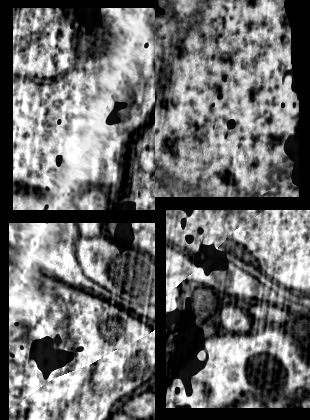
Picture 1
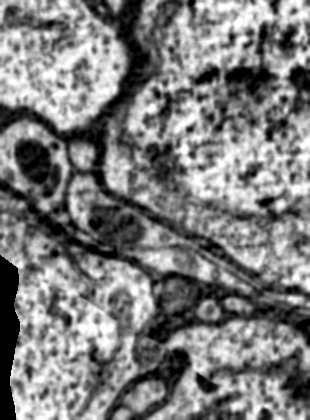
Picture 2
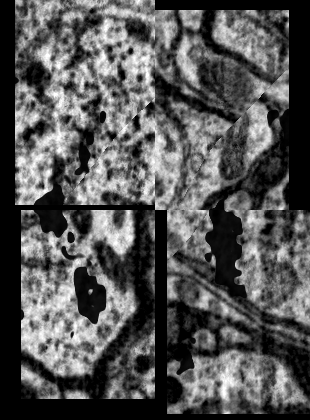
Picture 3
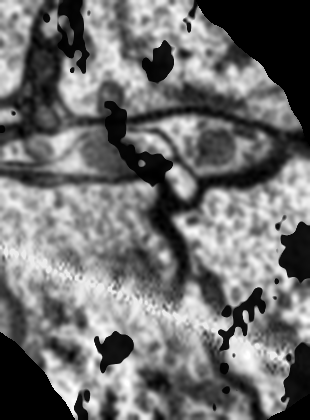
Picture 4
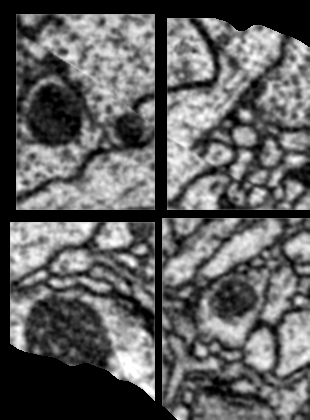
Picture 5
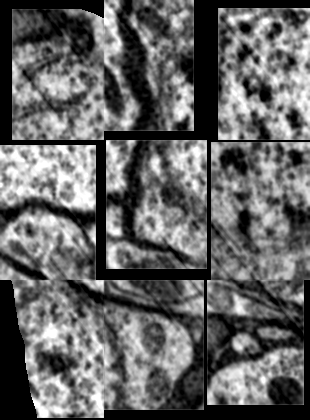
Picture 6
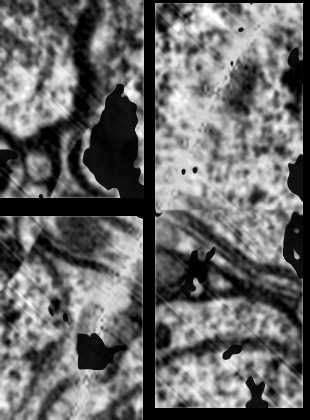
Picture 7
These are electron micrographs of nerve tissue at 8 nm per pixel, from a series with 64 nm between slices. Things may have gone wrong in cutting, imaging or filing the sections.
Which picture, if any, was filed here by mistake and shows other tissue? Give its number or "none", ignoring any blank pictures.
5

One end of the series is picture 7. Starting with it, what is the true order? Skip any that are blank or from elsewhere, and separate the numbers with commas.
7, 2, 3, 6, 1, 4

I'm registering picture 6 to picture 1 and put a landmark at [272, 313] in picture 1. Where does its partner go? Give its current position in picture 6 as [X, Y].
[282, 334]

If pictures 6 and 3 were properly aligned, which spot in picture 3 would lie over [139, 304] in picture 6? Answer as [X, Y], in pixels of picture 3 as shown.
[211, 108]

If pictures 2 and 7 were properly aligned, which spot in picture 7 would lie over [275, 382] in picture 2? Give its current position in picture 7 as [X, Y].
[256, 364]

